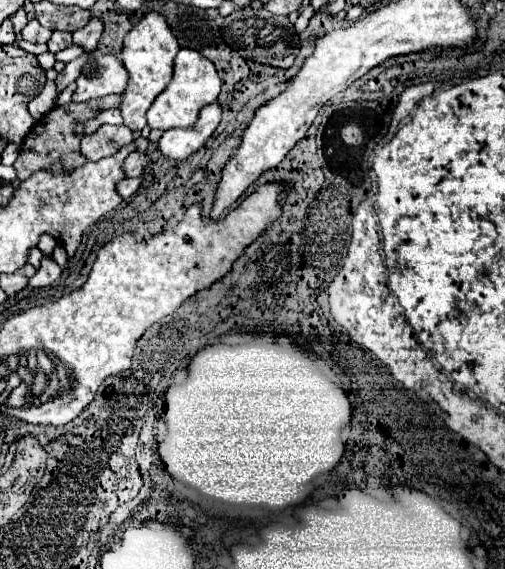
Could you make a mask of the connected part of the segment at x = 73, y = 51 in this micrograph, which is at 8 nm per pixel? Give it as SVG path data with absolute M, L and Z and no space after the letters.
M69 46L69 48L65 48L65 50L61 50L61 52L57 52L55 54L55 60L59 60L59 62L71 62L71 60L75 60L77 56L81 56L83 54L83 50L79 48L79 46Z

